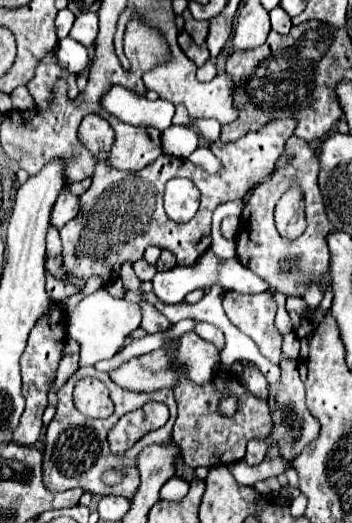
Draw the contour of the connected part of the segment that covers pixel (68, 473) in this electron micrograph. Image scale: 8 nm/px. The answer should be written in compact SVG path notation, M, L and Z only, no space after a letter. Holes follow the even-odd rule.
M80 367L74 375L68 377L68 381L58 389L58 397L60 397L60 403L56 407L56 415L54 419L50 421L48 429L46 429L46 439L44 439L44 485L52 491L66 491L66 489L72 489L72 487L80 487L84 491L90 491L94 495L120 495L120 497L126 497L126 499L132 499L138 483L140 483L140 473L138 473L138 467L136 467L136 457L142 449L150 447L150 445L170 445L172 443L172 425L174 425L174 419L176 419L176 403L174 403L174 393L172 389L160 389L160 391L154 391L154 393L134 393L134 391L126 391L122 387L118 387L108 373L104 371L96 371L94 367ZM82 377L98 377L110 391L110 399L114 401L114 413L108 417L108 419L86 419L82 413L78 413L74 409L74 403L72 403L72 389L76 385L78 379ZM148 401L160 401L164 403L168 409L170 409L170 419L164 427L144 435L134 447L130 447L124 455L112 455L110 453L110 447L106 443L106 431L110 427L110 423L116 423L120 419L120 415L124 415L126 411L130 409L138 409L142 407L142 403L148 403ZM110 469L120 469L122 471L122 481L116 483L116 485L106 485L102 481L102 473L104 471L110 471Z

